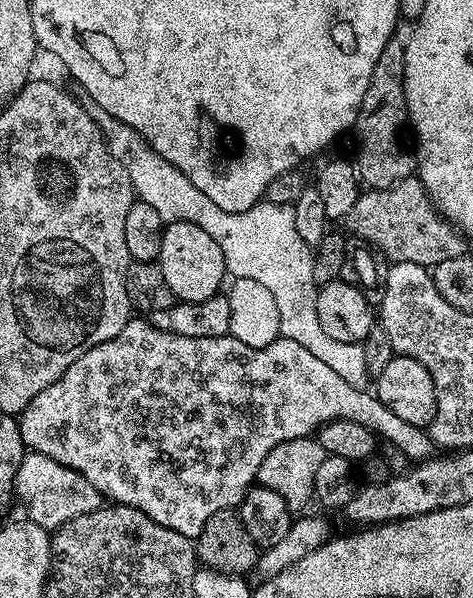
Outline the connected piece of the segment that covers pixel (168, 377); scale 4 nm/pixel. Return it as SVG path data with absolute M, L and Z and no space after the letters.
M133 319L126 323L126 327L122 327L122 331L118 331L118 335L114 335L114 339L98 343L98 347L90 347L90 351L86 351L82 359L74 359L74 363L70 363L70 367L66 367L64 374L54 383L50 383L46 391L38 391L38 395L34 395L34 399L30 399L28 406L18 415L18 424L24 444L31 452L46 455L86 475L86 479L90 479L90 483L94 483L94 487L109 502L134 507L142 511L142 515L150 515L154 523L162 523L162 527L170 527L170 531L178 531L178 535L196 539L212 515L227 509L235 510L240 506L244 494L256 481L258 467L262 467L262 461L266 459L266 455L270 455L270 451L274 451L274 447L278 447L278 443L286 443L299 437L312 437L320 426L338 419L350 419L350 423L366 427L376 434L377 438L398 447L398 451L402 451L409 462L419 463L433 456L434 446L421 426L406 423L406 419L394 415L394 411L390 411L386 403L377 399L375 392L346 383L346 379L340 378L331 367L326 367L326 363L321 363L317 357L310 355L306 347L294 343L294 339L279 336L274 343L266 347L246 347L246 343L238 343L238 339L231 335L194 339L162 331L148 319Z

